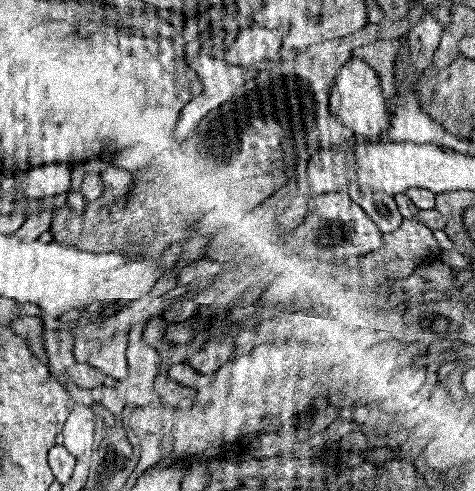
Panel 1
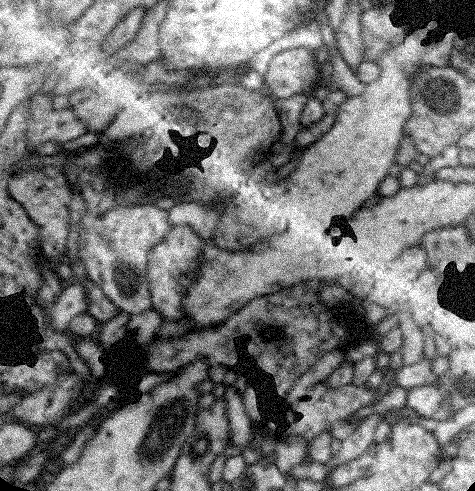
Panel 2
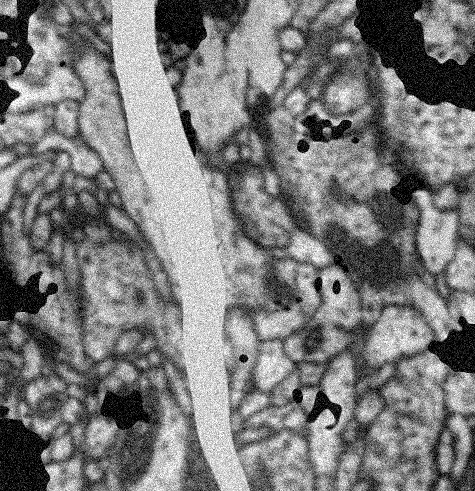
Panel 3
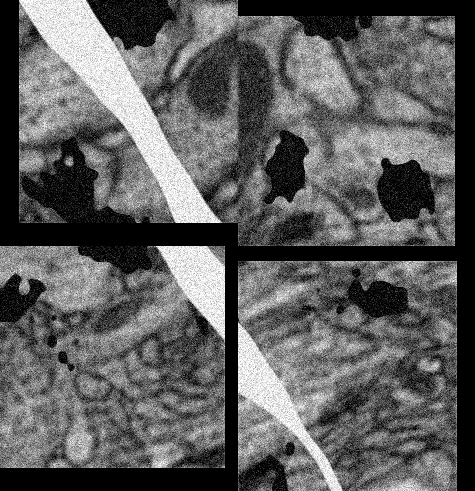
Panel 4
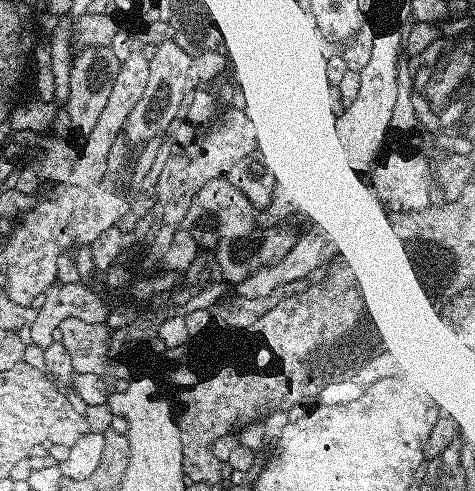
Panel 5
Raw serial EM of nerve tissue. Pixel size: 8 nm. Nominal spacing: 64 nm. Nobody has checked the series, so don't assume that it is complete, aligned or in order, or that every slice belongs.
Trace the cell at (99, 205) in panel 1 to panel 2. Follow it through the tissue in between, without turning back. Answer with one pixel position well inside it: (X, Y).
(313, 111)

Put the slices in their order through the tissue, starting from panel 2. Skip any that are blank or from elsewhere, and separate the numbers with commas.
2, 3, 4, 1, 5

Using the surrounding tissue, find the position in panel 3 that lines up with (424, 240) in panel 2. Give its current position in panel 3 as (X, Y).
(74, 94)

